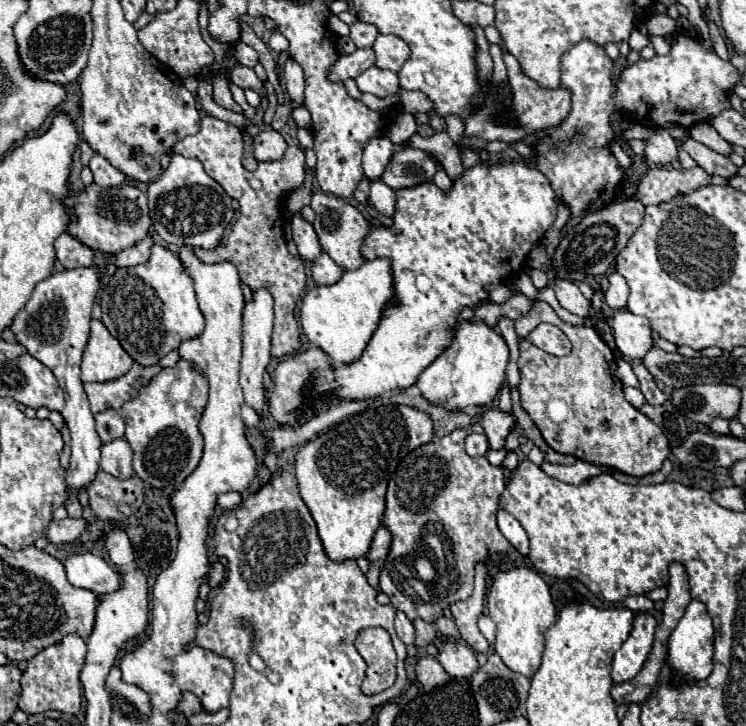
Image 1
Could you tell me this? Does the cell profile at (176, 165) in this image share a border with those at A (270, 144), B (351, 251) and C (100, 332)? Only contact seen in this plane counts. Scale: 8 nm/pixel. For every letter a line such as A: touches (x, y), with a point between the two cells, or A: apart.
A: apart
B: apart
C: apart

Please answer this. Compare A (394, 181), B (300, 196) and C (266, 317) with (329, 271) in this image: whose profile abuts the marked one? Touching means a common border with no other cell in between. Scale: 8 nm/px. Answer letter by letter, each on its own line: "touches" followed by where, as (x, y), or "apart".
A: apart
B: apart
C: apart

